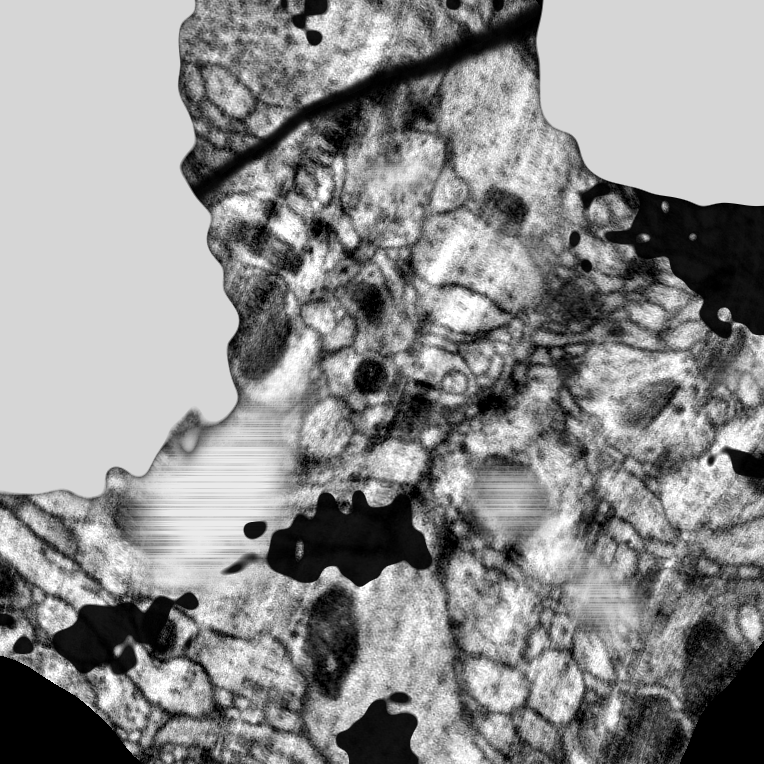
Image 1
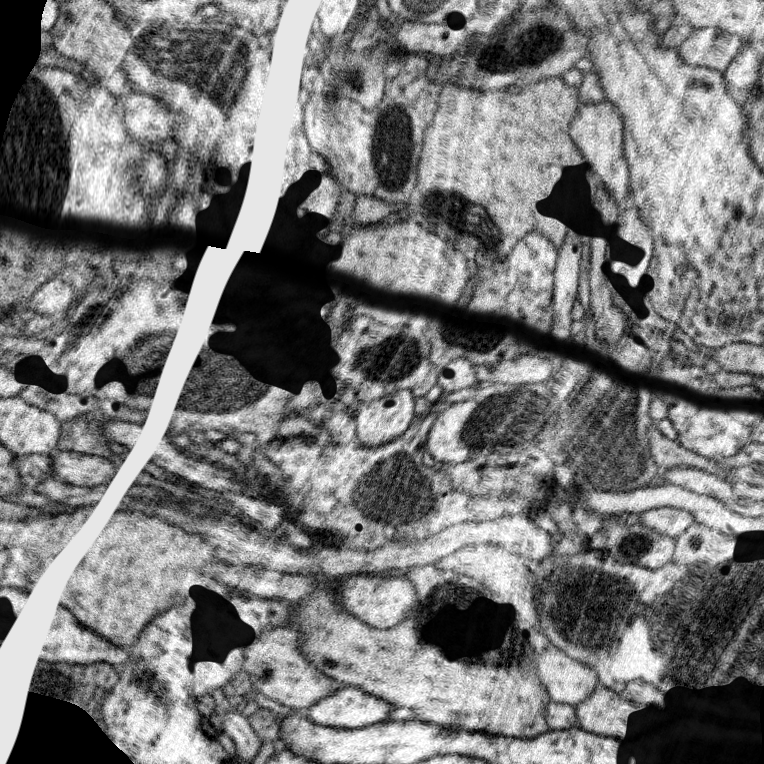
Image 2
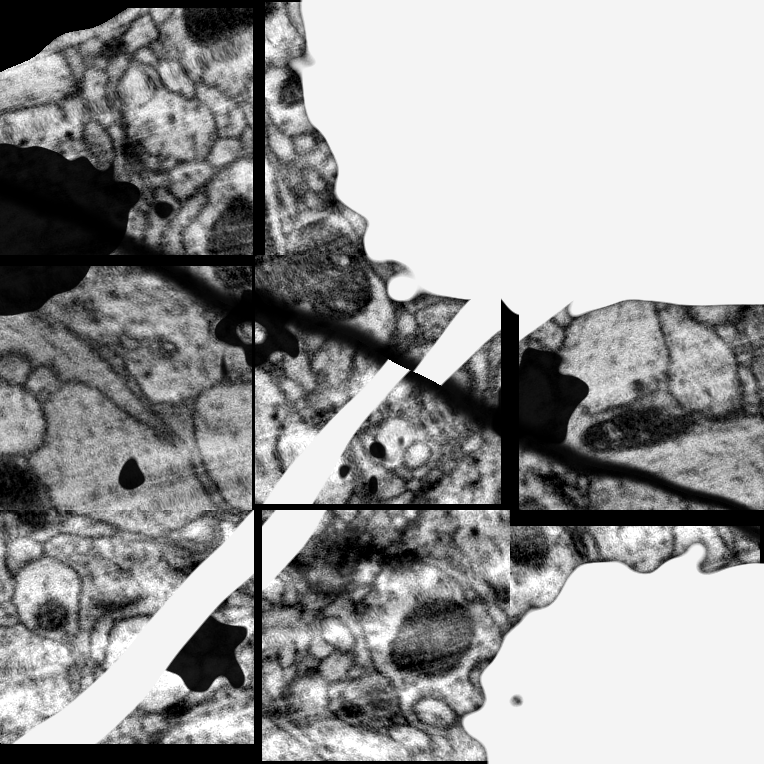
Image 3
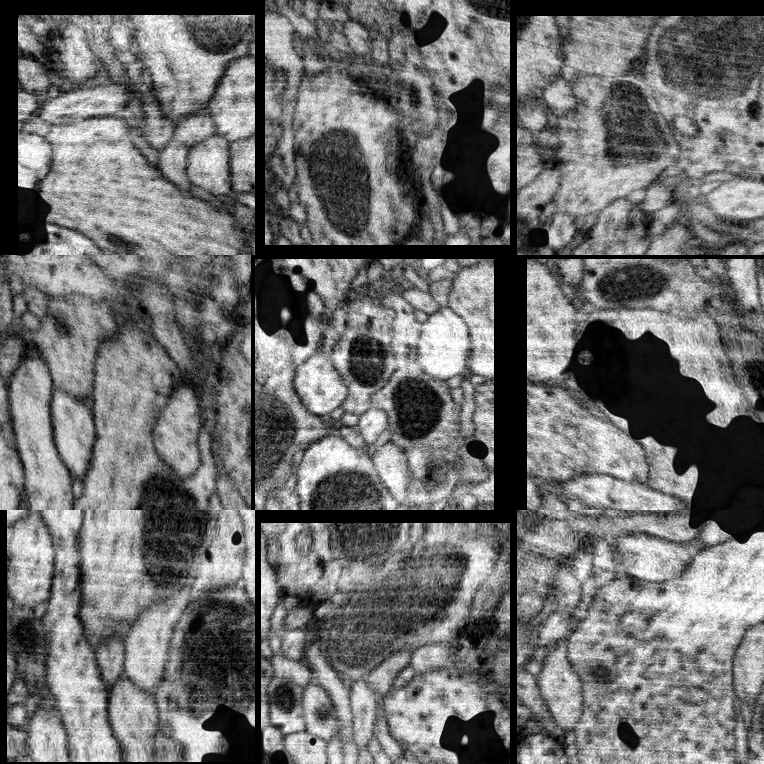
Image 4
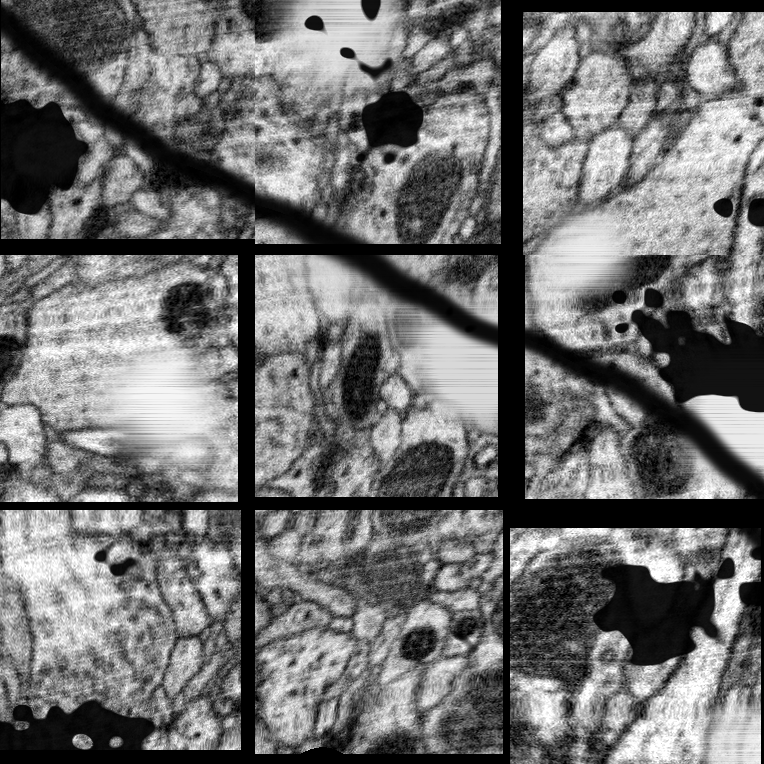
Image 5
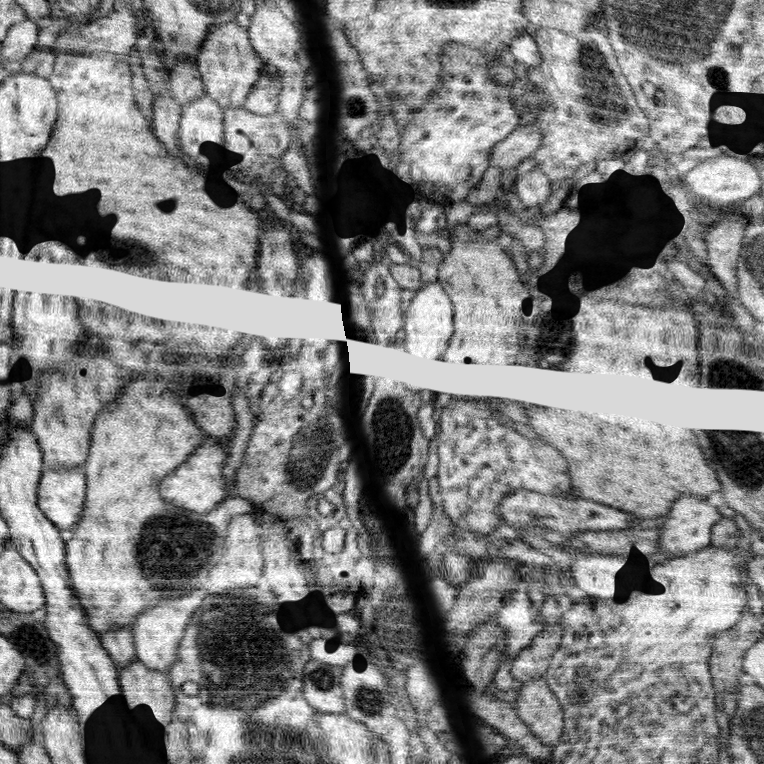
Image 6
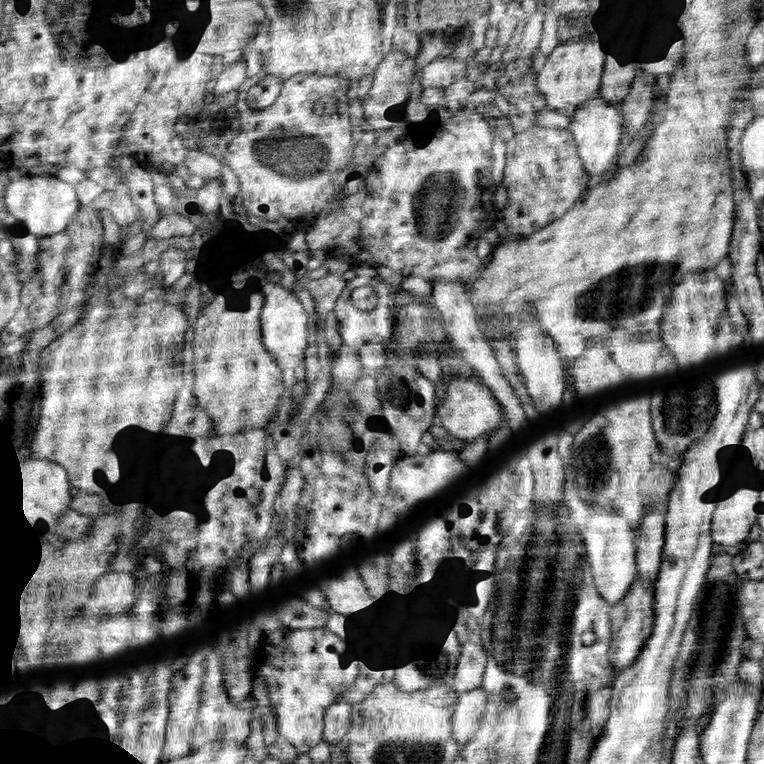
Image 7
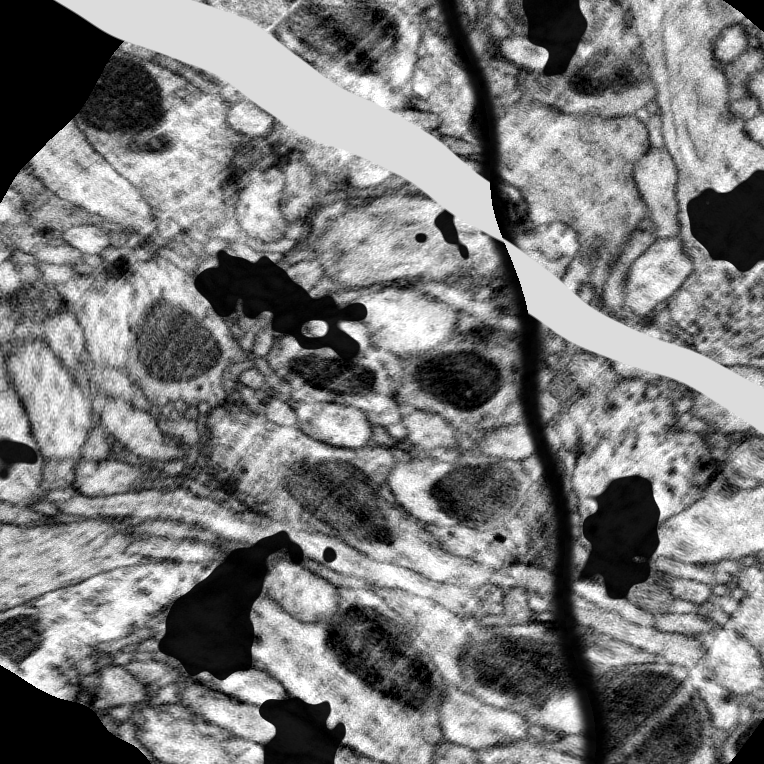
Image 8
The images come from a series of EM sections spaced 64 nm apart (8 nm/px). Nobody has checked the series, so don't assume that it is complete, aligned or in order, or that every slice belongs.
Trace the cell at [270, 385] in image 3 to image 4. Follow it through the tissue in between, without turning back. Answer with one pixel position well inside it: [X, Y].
[537, 323]

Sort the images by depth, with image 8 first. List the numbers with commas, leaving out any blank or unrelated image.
8, 2, 4, 6, 5, 1, 7, 3

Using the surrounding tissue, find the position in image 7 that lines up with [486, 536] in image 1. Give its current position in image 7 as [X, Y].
[488, 212]

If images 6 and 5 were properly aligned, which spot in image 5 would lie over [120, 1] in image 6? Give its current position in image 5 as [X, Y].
[716, 47]

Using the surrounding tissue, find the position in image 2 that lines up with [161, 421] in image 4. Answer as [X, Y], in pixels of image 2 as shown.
[365, 614]

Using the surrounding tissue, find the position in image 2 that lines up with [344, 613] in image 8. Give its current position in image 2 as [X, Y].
[427, 603]

